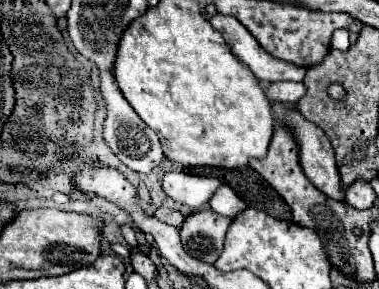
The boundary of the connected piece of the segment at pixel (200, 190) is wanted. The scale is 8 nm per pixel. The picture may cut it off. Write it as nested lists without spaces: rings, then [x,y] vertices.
[[[167,172],[161,180],[161,186],[171,200],[185,204],[191,210],[203,210],[221,182],[217,178],[203,178],[187,172]]]

